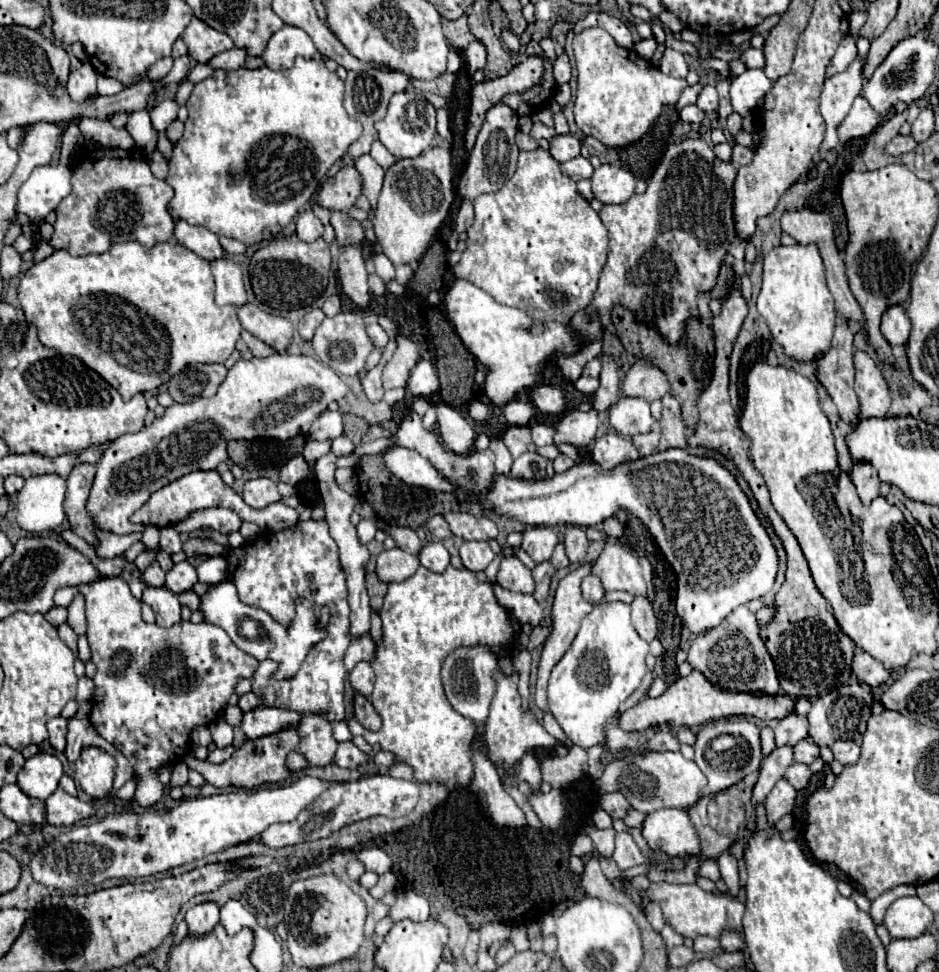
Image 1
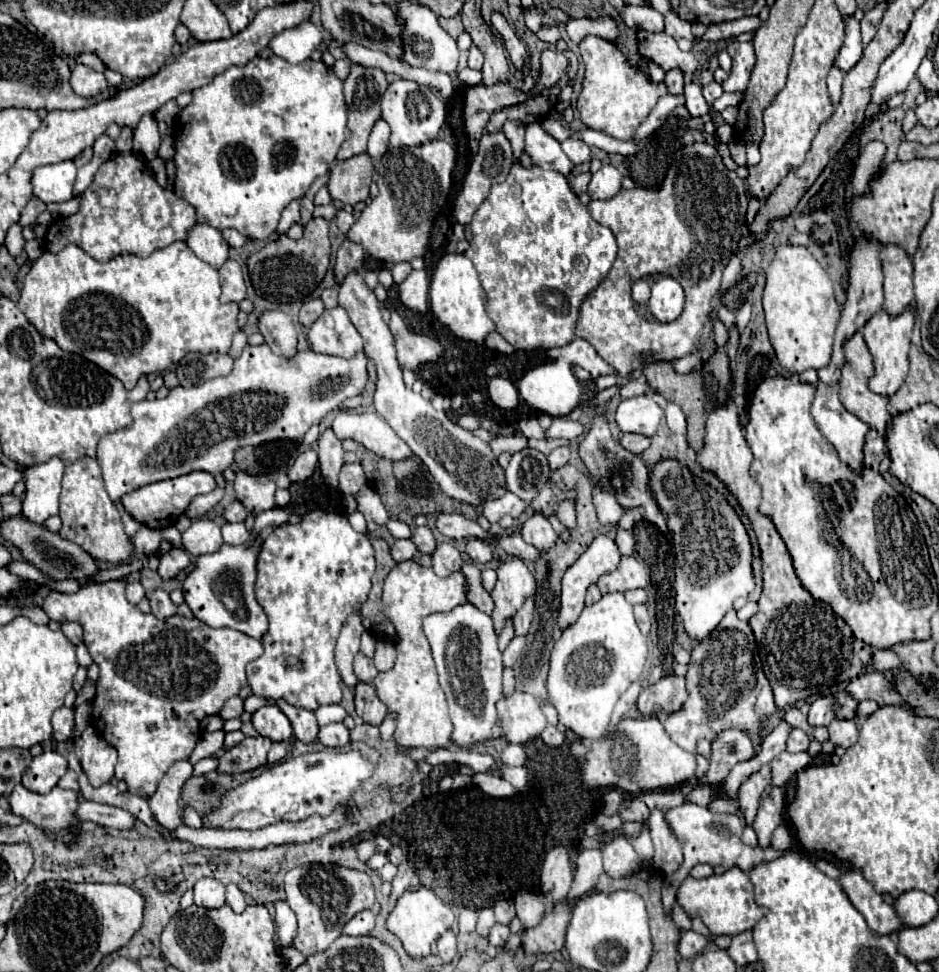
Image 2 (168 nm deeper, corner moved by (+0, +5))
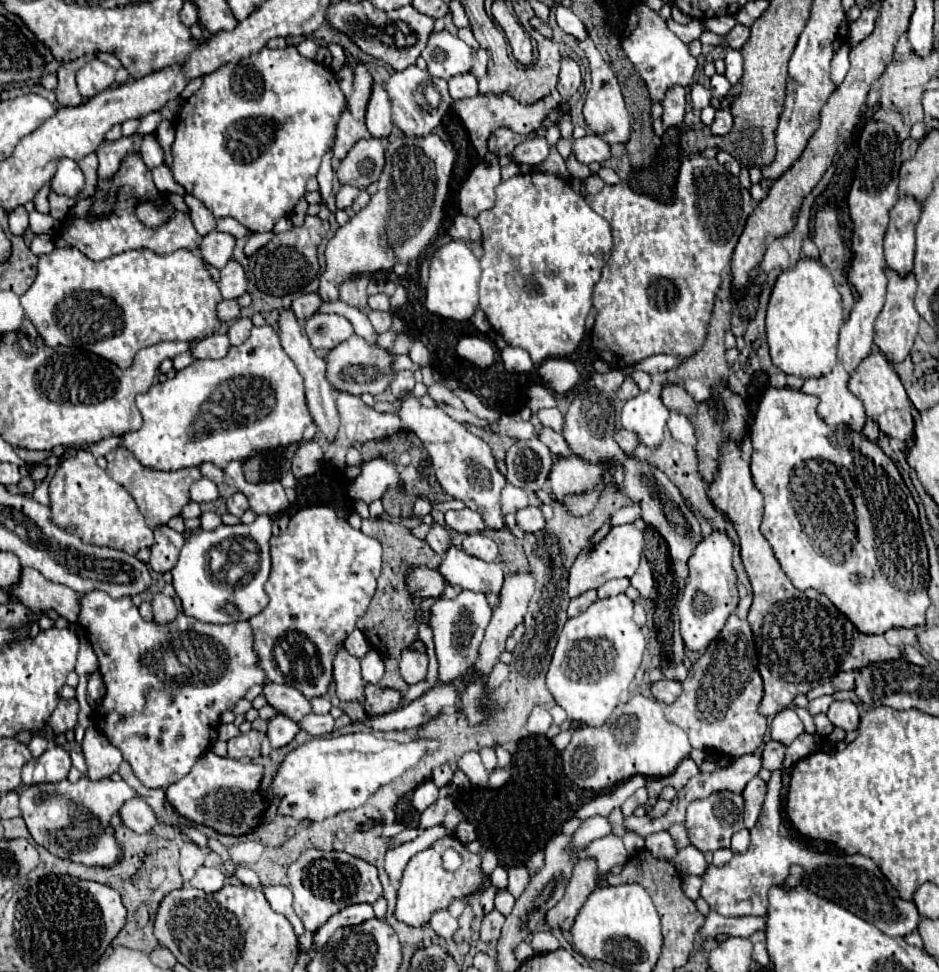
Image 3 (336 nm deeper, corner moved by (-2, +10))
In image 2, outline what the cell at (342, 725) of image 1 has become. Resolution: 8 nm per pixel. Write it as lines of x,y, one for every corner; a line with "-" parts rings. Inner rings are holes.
325,705
315,711
315,717
319,725
329,725
329,723
341,723
347,717
347,711
341,705

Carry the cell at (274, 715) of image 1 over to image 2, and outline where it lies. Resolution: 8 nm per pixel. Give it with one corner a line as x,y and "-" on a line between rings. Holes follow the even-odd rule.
269,703
261,709
257,709
251,715
251,721
253,721
253,727
257,729
257,733
263,737
269,737
271,741
287,741
293,735
293,727
291,727
289,719
275,703

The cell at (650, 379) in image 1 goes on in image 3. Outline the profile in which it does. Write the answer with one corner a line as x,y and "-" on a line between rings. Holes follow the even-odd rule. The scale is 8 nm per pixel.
627,378
627,380
623,382
623,386
619,388
619,392
617,392
617,396
619,396
621,402
627,402
627,400
635,398
637,394
639,394
639,388
637,388
637,384
635,384
631,378

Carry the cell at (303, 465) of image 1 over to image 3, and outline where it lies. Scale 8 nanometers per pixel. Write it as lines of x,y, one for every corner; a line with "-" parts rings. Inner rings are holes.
313,440
303,442
293,456
293,474
295,478
303,478
303,476
311,476
319,470
321,462
324,462
324,453
321,446

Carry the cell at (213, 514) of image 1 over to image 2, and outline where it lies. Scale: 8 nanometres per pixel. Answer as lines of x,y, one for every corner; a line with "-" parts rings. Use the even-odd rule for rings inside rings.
233,501
231,505
227,505
227,507
223,509
223,517
225,517
225,521
229,521
229,523
245,521
247,515
249,515
249,513
245,511
245,507
243,507
239,501

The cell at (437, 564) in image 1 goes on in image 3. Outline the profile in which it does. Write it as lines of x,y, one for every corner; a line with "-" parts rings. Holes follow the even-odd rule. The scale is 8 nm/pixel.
451,546
443,556
439,572
449,584
481,594
499,594
505,578
505,572
501,576
499,562
483,562
479,558
471,558
455,546

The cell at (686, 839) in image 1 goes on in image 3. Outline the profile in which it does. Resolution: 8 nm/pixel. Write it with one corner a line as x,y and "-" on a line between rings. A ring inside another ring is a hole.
719,790
713,792
705,800
695,800
687,806
687,820
685,820
689,840
695,848
701,852
715,852
719,848
729,848
733,832
743,828
743,796
735,794
731,790

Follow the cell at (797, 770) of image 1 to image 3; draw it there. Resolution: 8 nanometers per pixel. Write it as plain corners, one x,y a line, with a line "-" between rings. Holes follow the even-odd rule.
775,740
765,742
763,752
761,752
763,768
767,768
767,770
779,770
781,764
783,764
783,756
785,756
785,746
781,742
775,742

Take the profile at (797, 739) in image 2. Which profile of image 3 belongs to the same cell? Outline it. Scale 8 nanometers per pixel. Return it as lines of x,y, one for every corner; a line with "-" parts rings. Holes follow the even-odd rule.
783,708
771,720
771,738
781,744
791,744
803,732
803,724
793,708

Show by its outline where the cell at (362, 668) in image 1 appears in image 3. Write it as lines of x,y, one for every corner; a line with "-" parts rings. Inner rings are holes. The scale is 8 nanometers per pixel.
355,628
355,630
345,638
343,648
345,648
349,654
361,658
361,656
367,654
367,650
369,650
369,642
367,642
367,638
363,636
363,632

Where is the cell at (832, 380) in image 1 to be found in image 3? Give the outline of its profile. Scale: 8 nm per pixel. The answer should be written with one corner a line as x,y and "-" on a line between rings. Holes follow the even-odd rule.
873,348
871,354
859,364
859,370
855,370
855,374
851,376
849,390
863,402
867,418
877,422
885,434
889,434
897,440
905,440
907,444
913,446
913,424
915,422
913,422
911,400
897,376
895,368
887,362
885,354
881,354
877,348

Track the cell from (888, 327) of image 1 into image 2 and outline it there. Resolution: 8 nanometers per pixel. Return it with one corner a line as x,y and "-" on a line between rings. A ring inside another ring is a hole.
897,245
881,247
881,263
885,273
883,311
891,317
905,313
913,301
913,265

